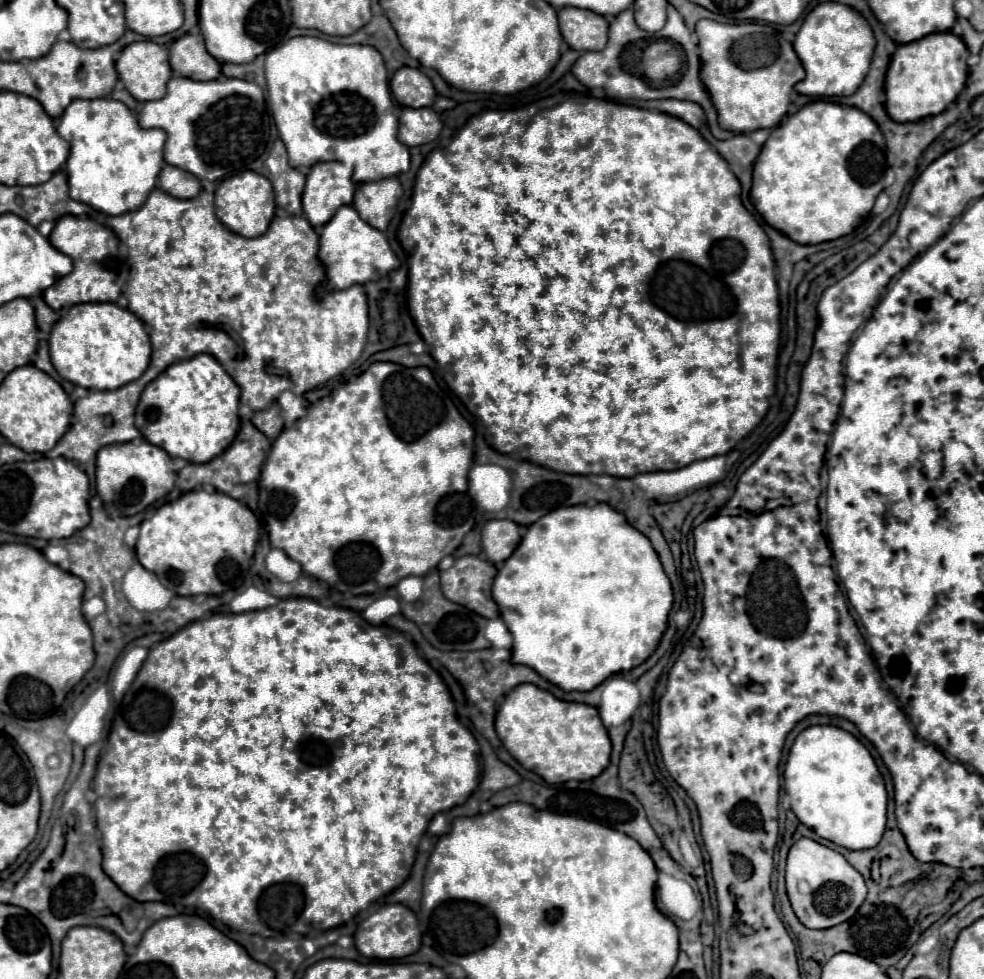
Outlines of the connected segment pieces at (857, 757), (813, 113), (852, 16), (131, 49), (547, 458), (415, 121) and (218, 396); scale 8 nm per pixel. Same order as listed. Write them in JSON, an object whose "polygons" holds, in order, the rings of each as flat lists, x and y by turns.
{"polygons":[[[810,726,804,732,800,732,790,748,784,766,784,788,786,794,790,796,792,812,804,826,812,828,820,838,830,840,848,850,866,850,874,848,880,842,886,828,886,806,888,806,886,786,872,754,850,732,836,726]],[[814,100,770,130,754,164,750,200,756,212,790,240,798,244,820,244,850,234,868,218,876,196,884,190,884,172,886,142,878,124,860,108]],[[824,2,814,6,806,14,794,38,794,50,806,70,806,78,798,82,794,90,812,98,854,94,870,68,874,46,876,40,868,22,850,6,838,2]],[[152,40,128,44,116,60,116,70,126,90,140,102,160,100,172,76,168,50]],[[556,94,544,98,536,104,524,108,510,108,510,110,486,110,474,116,460,134,446,146,438,148,428,154,426,162,418,170,416,184,414,184,414,198,412,206,406,212,398,238,402,248,410,252,408,264,408,308,414,324,428,346,428,352,438,364,438,374,446,380,446,384,456,392,456,396,464,402,470,414,474,414,486,428,486,442,502,452,512,454,518,460,528,460,540,466,546,466,556,472,564,474,608,474,614,478,632,478,638,472,656,472,656,470,678,470,686,464,696,460,704,460,718,454,728,454,750,430,758,426,758,422,768,412,768,398,774,394,776,382,776,364,778,364,778,344,780,344,780,302,778,302,778,286,774,278,774,256,770,248,770,240,766,232,762,234,762,226,756,218,742,206,740,200,740,182,728,170,726,160,714,150,712,146,700,136,698,130,688,126,684,120,674,118,670,114,652,112,644,108,634,108,626,104,616,104,610,100,598,98,566,98,564,94]],[[404,107,399,116,398,138,402,140,406,146,420,146,420,144,428,144,432,140,436,140,436,136,442,130,442,122,438,118,438,114,430,107,414,108]],[[198,354,168,366,144,388,136,408,136,428,150,444,160,446,170,456,202,464,232,444,240,428,238,404,238,384,214,356]]]}

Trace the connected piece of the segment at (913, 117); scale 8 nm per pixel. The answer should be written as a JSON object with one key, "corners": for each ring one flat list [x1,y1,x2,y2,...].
{"corners":[[952,32,924,36,922,40,896,48,886,72,886,112,894,122,916,122,926,116,940,114,956,100,966,84,968,48,962,38]]}

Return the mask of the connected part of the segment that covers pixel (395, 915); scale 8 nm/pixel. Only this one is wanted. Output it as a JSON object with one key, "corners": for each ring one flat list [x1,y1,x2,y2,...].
{"corners":[[388,904,382,910,370,914,370,918,362,920,358,924,358,932,354,934,356,948,368,956,378,960,392,960,392,958,404,958,414,954,420,948,420,928,416,914,402,904]]}

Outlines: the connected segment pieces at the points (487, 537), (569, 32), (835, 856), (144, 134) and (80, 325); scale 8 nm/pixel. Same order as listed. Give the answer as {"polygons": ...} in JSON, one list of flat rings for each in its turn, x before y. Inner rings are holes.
{"polygons":[[[490,520,482,530,482,550,494,564,504,562,520,542,518,524,512,520]],[[582,8,558,10,558,24,566,44,578,52,604,50,608,42,608,20]],[[810,838,798,840,786,862,786,890,798,920,806,928,832,928,850,920,866,900,866,884,862,874,852,868,846,858]],[[112,98,72,100,64,110,64,114,60,116,56,130,70,144,70,156,66,160,70,198,84,202,108,216,134,212,146,202,146,196,154,190,158,174,164,166,162,148,166,142,166,132,162,132,160,128,152,128,152,130,140,128,132,112,126,108,126,104]],[[104,302,104,304,76,304,74,308,68,310,68,314,64,318,60,318,50,334,50,358,52,364,56,368,56,372,76,384,76,386,84,386,84,388,94,388,94,390,116,390,132,380,136,380,138,376,142,376,142,372,148,368,150,362,150,338,144,330,144,324,130,312,124,308,118,308,112,302]]]}

